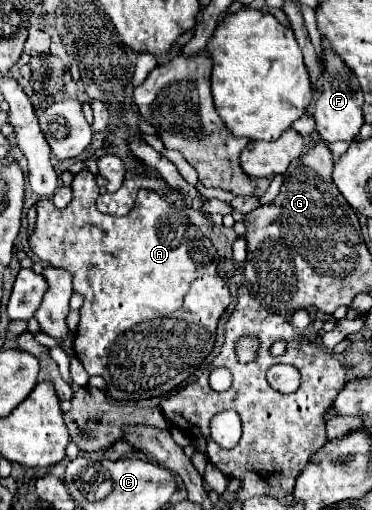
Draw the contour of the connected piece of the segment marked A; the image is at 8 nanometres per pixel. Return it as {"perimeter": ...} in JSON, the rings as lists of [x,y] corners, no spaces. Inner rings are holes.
{"perimeter":[[[80,171],[74,177],[72,193],[74,197],[66,209],[56,209],[50,199],[40,199],[30,249],[52,267],[66,269],[74,279],[74,293],[84,297],[74,335],[76,357],[88,375],[104,377],[112,399],[152,399],[174,391],[202,367],[214,349],[218,321],[232,301],[226,283],[216,273],[218,253],[214,245],[190,219],[154,191],[140,189],[134,211],[124,217],[100,215],[96,209],[98,185],[90,171]]]}

